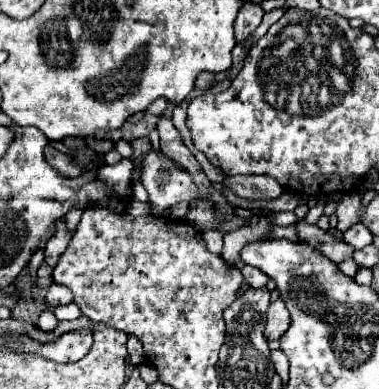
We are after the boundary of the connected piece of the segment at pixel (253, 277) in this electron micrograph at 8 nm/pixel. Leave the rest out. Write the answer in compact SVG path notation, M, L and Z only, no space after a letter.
M244 265L242 267L242 273L244 273L244 279L246 279L246 283L250 287L264 287L268 283L268 275L264 275L262 271L258 271L252 265Z

